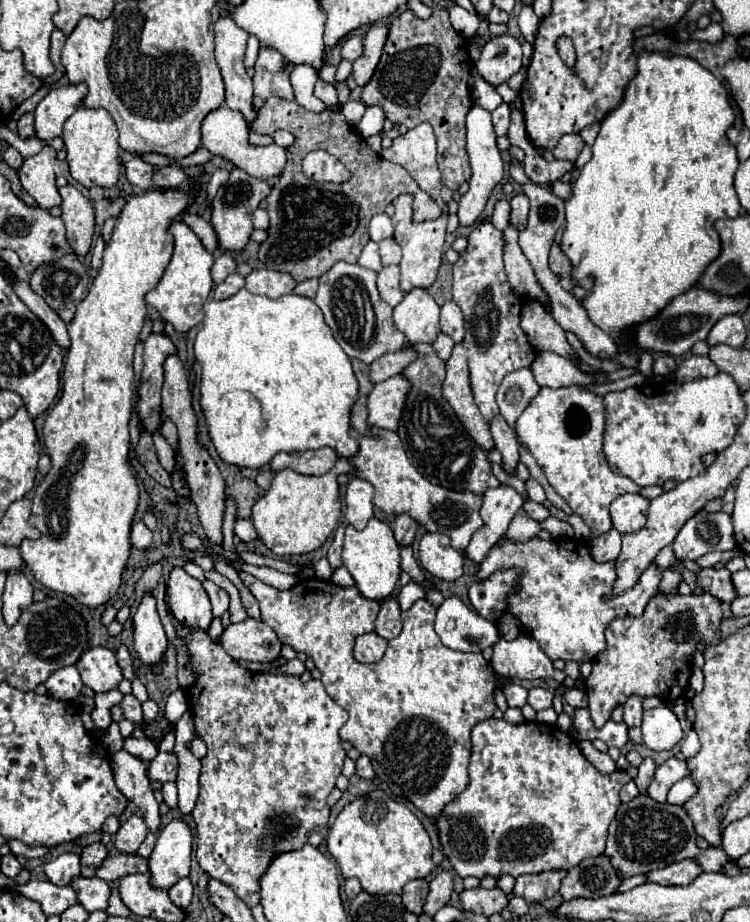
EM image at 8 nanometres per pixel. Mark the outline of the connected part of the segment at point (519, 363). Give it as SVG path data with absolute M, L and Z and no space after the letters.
M481 222L473 228L467 250L461 252L453 264L453 302L461 308L467 322L463 346L467 348L471 390L485 422L491 422L493 416L499 414L495 394L505 374L517 368L529 368L537 356L519 326L519 312L525 298L517 296L507 282L503 268L503 234L491 222Z

